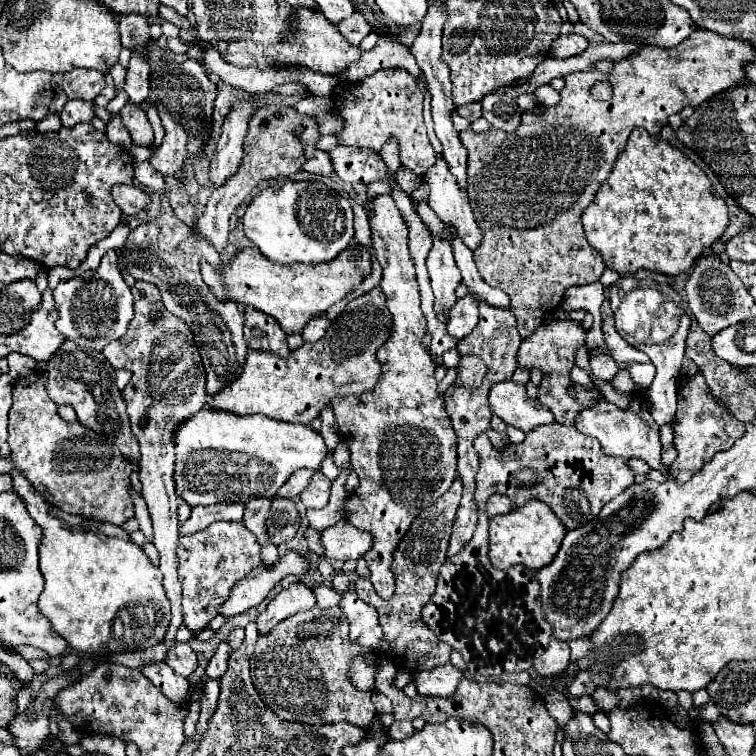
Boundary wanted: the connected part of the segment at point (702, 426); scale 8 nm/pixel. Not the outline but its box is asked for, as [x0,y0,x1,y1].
[670,372,744,482]

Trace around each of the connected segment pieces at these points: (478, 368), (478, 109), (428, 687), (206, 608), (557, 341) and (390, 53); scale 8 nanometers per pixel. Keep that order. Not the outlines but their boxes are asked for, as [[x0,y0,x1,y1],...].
[[454,354,486,388],[458,102,482,122],[414,662,464,696],[176,522,260,634],[518,322,586,372],[344,36,424,82]]

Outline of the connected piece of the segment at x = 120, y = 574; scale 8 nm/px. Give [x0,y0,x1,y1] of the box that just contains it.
[10,468,170,654]

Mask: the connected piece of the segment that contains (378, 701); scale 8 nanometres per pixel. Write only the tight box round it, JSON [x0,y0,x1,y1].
[371,692,392,714]

